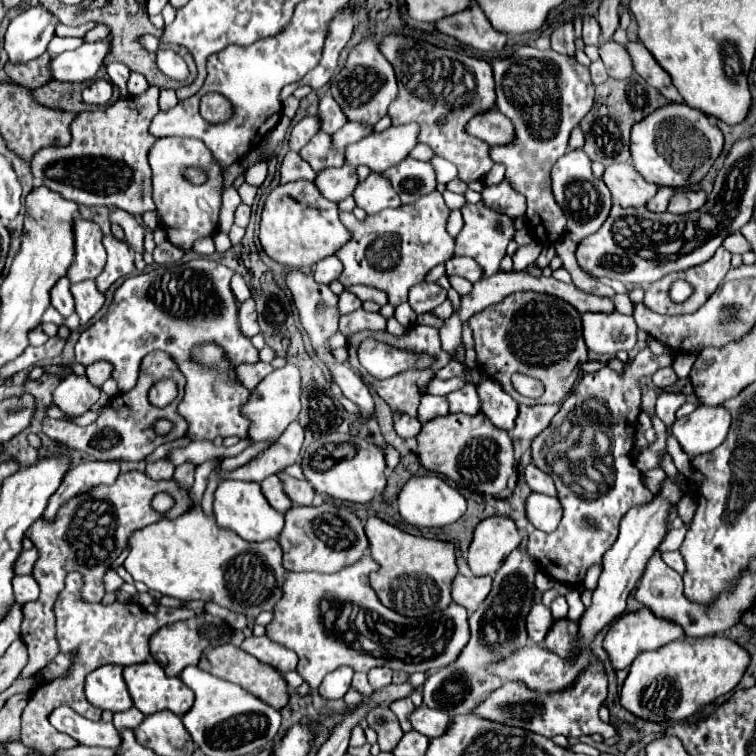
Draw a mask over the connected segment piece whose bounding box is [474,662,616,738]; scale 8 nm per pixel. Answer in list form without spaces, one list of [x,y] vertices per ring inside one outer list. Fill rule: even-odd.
[[[594,662],[578,676],[574,688],[570,688],[570,692],[562,692],[562,696],[534,696],[530,688],[524,688],[524,684],[506,682],[502,688],[494,690],[474,712],[478,712],[478,716],[486,716],[490,720],[510,724],[510,726],[520,726],[548,738],[556,734],[578,738],[596,732],[600,732],[604,738],[612,738],[616,734],[614,726],[604,724],[598,718],[602,700],[606,700],[606,674],[602,664]]]

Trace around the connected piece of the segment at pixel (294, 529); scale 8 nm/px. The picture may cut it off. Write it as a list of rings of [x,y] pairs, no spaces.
[[[326,502],[322,506],[292,506],[286,512],[286,526],[278,538],[284,550],[284,568],[292,572],[334,574],[358,562],[368,550],[368,538],[362,520],[346,506]]]

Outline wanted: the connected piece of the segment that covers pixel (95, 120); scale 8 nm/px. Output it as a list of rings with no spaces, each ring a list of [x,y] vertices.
[[[150,86],[140,96],[130,96],[124,100],[118,100],[106,108],[98,108],[96,112],[78,112],[76,118],[70,124],[72,140],[68,146],[46,146],[38,150],[32,158],[32,174],[44,182],[50,190],[58,192],[66,200],[72,200],[76,204],[84,206],[110,206],[110,208],[122,208],[130,212],[132,216],[142,216],[144,212],[154,210],[154,202],[150,196],[150,164],[148,164],[148,152],[152,144],[156,142],[156,136],[148,132],[148,126],[152,118],[160,112],[158,108],[158,94],[160,90]]]

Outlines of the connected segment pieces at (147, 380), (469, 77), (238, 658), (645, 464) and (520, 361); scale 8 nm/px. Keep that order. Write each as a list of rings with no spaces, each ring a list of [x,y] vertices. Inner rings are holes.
[[[155,351],[147,354],[143,358],[140,366],[138,384],[136,384],[130,392],[118,394],[114,400],[110,400],[110,402],[104,406],[100,418],[98,418],[94,424],[82,428],[82,426],[76,426],[76,424],[72,424],[72,422],[66,422],[66,420],[44,418],[44,420],[42,420],[42,432],[44,432],[48,438],[56,440],[56,442],[62,442],[62,444],[66,444],[66,446],[70,446],[70,448],[74,448],[74,450],[86,452],[86,456],[90,456],[90,458],[94,458],[94,460],[130,460],[130,462],[142,462],[142,460],[144,460],[148,454],[152,454],[160,444],[178,440],[178,438],[182,438],[184,432],[186,432],[186,420],[182,420],[182,418],[178,416],[178,412],[176,412],[176,408],[178,408],[178,404],[180,404],[180,400],[182,400],[182,392],[184,392],[184,382],[186,382],[186,379],[182,372],[178,372],[178,368],[176,368],[176,372],[162,376],[160,364],[166,364],[166,361],[174,362],[165,352]],[[166,376],[176,380],[176,384],[178,384],[178,396],[176,396],[176,400],[174,400],[172,404],[168,404],[166,408],[156,408],[156,406],[152,406],[152,404],[148,402],[148,392],[150,392],[150,388],[152,388],[160,378],[166,378]],[[160,418],[166,418],[166,420],[170,420],[170,422],[174,424],[172,430],[170,430],[168,434],[164,434],[164,436],[154,432],[154,424],[156,424],[156,420],[160,420]]]
[[[388,34],[380,42],[380,50],[386,56],[386,60],[394,66],[398,80],[398,98],[388,108],[392,124],[398,126],[416,122],[420,126],[418,142],[430,146],[436,156],[442,156],[448,162],[452,162],[458,168],[458,178],[462,182],[482,182],[492,168],[492,160],[490,156],[486,156],[490,146],[484,140],[468,136],[464,132],[464,126],[466,120],[470,120],[470,116],[486,112],[494,106],[496,94],[492,66],[482,58],[436,48],[428,42],[414,44],[412,36],[402,34]],[[414,64],[424,64],[420,78],[414,78]]]
[[[226,644],[226,646],[218,646],[218,648],[208,648],[206,656],[202,656],[202,664],[198,664],[198,666],[212,672],[218,678],[224,678],[224,680],[230,680],[230,682],[242,686],[244,690],[252,692],[254,696],[258,696],[260,700],[264,700],[266,704],[270,704],[274,708],[284,708],[290,700],[290,688],[288,688],[288,682],[284,680],[284,676],[276,668],[262,664],[254,656],[242,652],[238,646]]]
[[[652,416],[652,422],[654,422],[654,430],[658,434],[658,440],[638,454],[636,466],[640,468],[640,472],[648,472],[650,468],[660,466],[660,454],[666,450],[666,426],[656,416]]]
[[[514,292],[502,302],[476,312],[470,318],[470,326],[474,328],[476,362],[480,372],[486,378],[500,382],[502,390],[508,392],[518,404],[534,404],[536,400],[522,398],[514,392],[510,384],[510,376],[514,372],[532,376],[544,384],[544,394],[538,398],[540,404],[560,402],[564,396],[570,394],[574,378],[578,376],[578,372],[574,370],[574,356],[570,356],[570,346],[560,346],[564,342],[560,342],[560,338],[556,340],[554,330],[582,328],[580,312],[572,304],[550,294]]]

